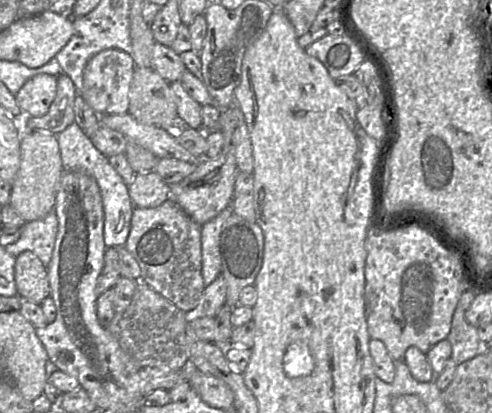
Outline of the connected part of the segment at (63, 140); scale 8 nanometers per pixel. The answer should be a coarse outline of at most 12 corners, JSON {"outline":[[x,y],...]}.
{"outline":[[76,123],[57,134],[64,171],[99,187],[107,248],[125,246],[128,184]]}

